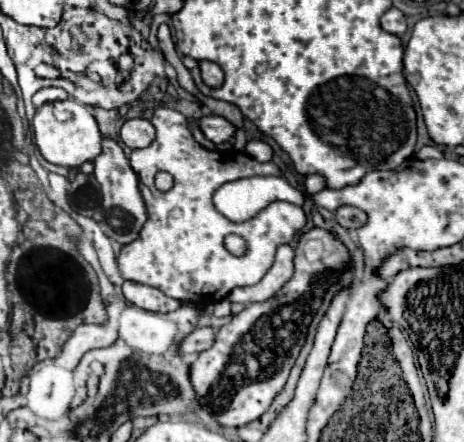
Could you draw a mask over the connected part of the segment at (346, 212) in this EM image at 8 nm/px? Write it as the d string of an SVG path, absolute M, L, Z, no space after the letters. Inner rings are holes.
M340 206L336 212L334 212L334 220L342 226L342 228L348 228L348 230L354 230L354 228L360 228L364 226L364 218L366 214L354 206Z

